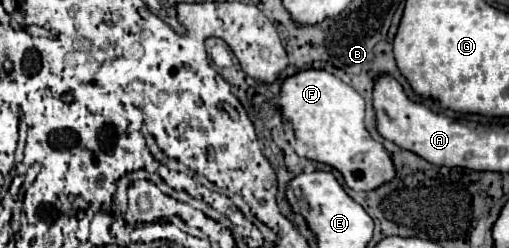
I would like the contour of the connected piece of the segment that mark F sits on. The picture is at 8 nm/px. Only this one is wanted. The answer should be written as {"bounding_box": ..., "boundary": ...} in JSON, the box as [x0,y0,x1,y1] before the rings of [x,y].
{"bounding_box":[279,69,393,191],"boundary":[[[305,69],[285,77],[279,91],[279,109],[283,127],[293,131],[291,145],[295,153],[335,167],[343,175],[347,187],[371,191],[379,187],[379,183],[391,179],[393,163],[389,153],[365,131],[363,97],[339,77],[317,69]]]}

